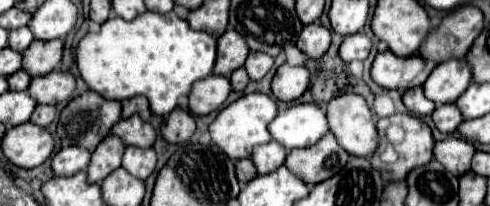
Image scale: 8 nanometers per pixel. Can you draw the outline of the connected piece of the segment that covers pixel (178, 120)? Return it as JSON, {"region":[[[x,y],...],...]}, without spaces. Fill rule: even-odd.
{"region":[[[173,109],[171,115],[161,125],[161,135],[167,143],[183,143],[195,133],[195,119],[189,111]]]}

